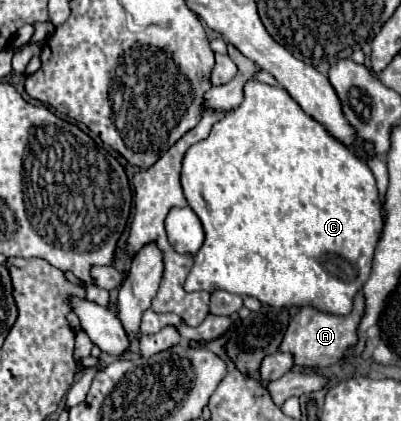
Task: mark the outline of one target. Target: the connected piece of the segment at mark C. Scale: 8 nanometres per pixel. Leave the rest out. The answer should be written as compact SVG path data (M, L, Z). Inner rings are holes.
M249 79L243 87L245 99L239 107L227 111L223 119L219 119L209 137L191 145L183 157L183 171L181 171L181 187L187 197L187 205L197 213L197 217L203 223L205 229L205 243L195 255L195 263L187 275L185 281L185 291L213 291L213 289L225 289L229 293L241 295L241 297L257 297L263 305L271 307L303 307L303 305L313 305L325 313L333 315L347 315L353 307L353 297L355 293L365 285L371 273L371 259L373 251L377 247L379 231L383 227L381 213L379 213L379 195L377 195L377 185L371 169L367 167L365 161L355 157L343 143L333 139L327 129L311 119L289 95L285 89L261 83L257 79Z

